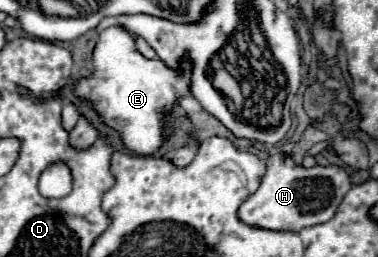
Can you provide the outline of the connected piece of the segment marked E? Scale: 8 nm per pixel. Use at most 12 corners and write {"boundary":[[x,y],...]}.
{"boundary":[[110,26],[72,92],[124,148],[152,156],[166,114],[190,94],[180,70]]}

